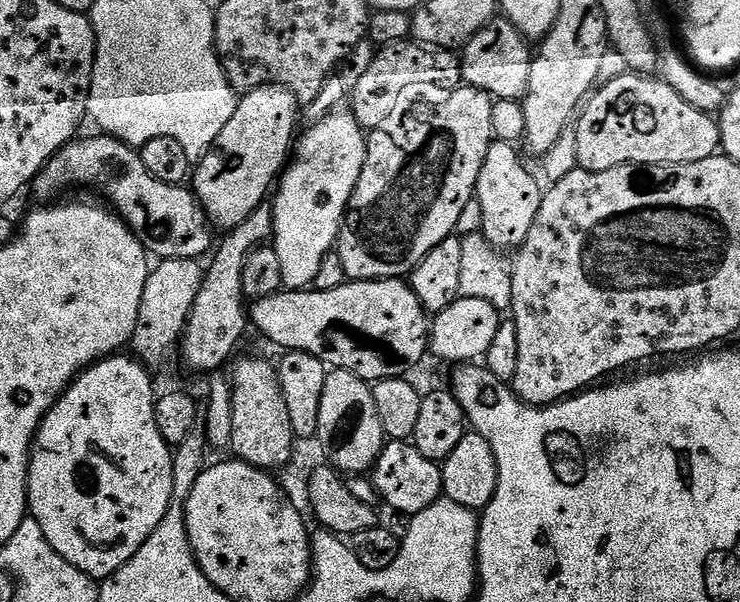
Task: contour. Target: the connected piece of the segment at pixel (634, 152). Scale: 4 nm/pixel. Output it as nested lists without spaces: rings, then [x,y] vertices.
[[[652,74],[627,75],[610,81],[605,88],[597,87],[575,121],[581,168],[601,172],[623,164],[689,164],[702,162],[702,158],[710,158],[721,151],[720,125],[709,113],[690,106],[690,102],[662,78]]]

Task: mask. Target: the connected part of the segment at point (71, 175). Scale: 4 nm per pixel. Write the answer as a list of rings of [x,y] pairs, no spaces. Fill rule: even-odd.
[[[95,134],[96,136],[88,136],[83,138],[77,138],[68,144],[62,150],[58,150],[54,155],[48,159],[43,170],[38,173],[34,181],[34,189],[36,188],[37,201],[40,202],[56,202],[61,199],[60,196],[63,192],[68,192],[71,188],[97,188],[102,195],[105,196],[107,203],[111,205],[117,216],[128,225],[128,228],[135,234],[138,239],[142,242],[142,246],[149,254],[153,257],[159,258],[161,261],[170,259],[190,259],[199,261],[201,258],[207,257],[209,253],[213,251],[214,240],[212,244],[212,232],[214,233],[213,225],[210,223],[207,214],[204,213],[204,207],[200,205],[200,201],[196,199],[195,192],[192,191],[191,187],[181,186],[179,184],[167,184],[166,182],[158,182],[158,178],[154,178],[154,174],[150,174],[150,170],[146,170],[146,166],[142,166],[142,158],[140,157],[139,151],[133,148],[131,144],[126,144],[122,140],[116,139],[115,136],[109,136],[107,134]]]

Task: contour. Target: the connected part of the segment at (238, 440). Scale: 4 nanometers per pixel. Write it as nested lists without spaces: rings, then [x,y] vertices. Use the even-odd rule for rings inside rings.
[[[250,356],[246,360],[237,359],[236,369],[230,375],[232,385],[232,442],[230,452],[235,459],[244,460],[250,466],[265,470],[284,468],[292,460],[294,437],[290,426],[290,414],[286,414],[286,402],[282,398],[282,386],[278,382],[276,364]]]

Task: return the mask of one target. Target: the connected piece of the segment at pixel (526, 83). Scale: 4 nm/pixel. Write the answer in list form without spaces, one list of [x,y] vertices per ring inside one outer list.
[[[506,18],[491,20],[470,42],[465,44],[459,57],[460,75],[469,88],[477,88],[488,93],[493,101],[523,101],[530,86],[530,68],[534,59],[534,48],[527,36]]]

